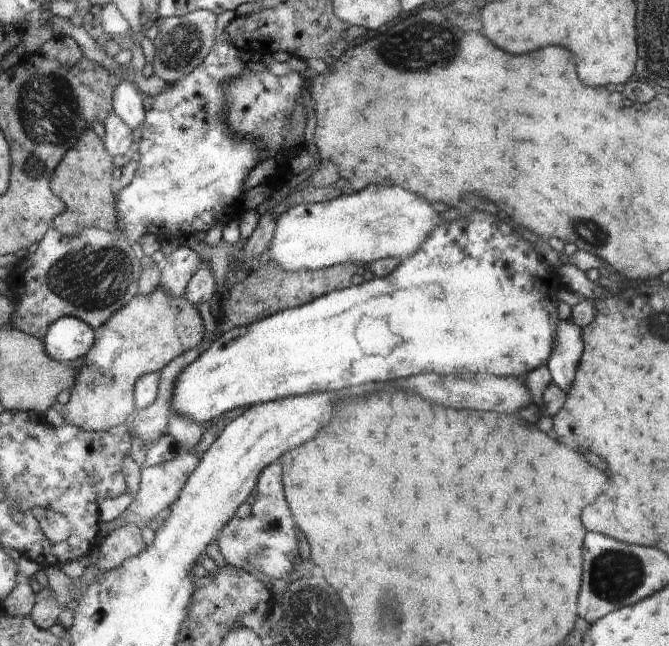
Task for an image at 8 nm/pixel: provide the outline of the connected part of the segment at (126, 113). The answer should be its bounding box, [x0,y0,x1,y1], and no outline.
[115,80,145,130]

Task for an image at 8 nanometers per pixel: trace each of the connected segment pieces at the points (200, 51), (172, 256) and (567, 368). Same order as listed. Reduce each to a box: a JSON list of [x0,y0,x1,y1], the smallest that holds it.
[[153,9,216,85],[159,243,200,296],[548,320,582,393]]

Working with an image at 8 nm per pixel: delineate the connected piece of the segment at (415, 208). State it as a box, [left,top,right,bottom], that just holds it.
[264,186,442,270]

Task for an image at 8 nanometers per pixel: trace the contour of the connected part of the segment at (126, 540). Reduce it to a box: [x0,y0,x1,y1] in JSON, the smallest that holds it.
[97,524,140,572]

